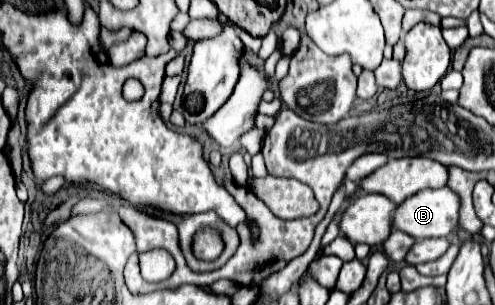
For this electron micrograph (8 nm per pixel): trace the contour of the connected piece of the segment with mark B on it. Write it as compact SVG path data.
M448 187L442 189L424 189L416 195L404 199L392 213L392 225L404 233L408 233L414 239L426 239L426 237L446 237L454 227L458 225L458 205L460 201Z

